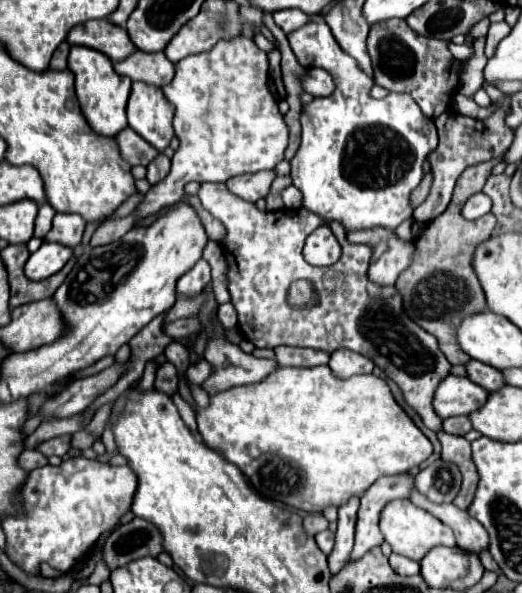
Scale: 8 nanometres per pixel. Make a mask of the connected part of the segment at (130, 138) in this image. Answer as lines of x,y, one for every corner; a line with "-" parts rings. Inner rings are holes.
130,127
120,131
114,139
118,143
120,157
124,161
128,161
130,165
144,165
146,167
158,155
158,151
154,147
150,147
150,143
142,141
142,137
138,133
134,133

